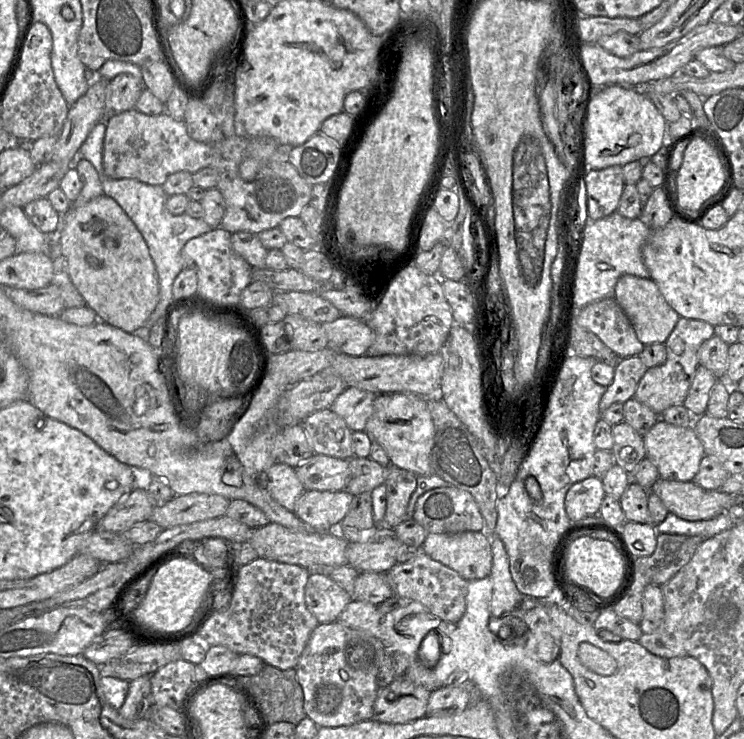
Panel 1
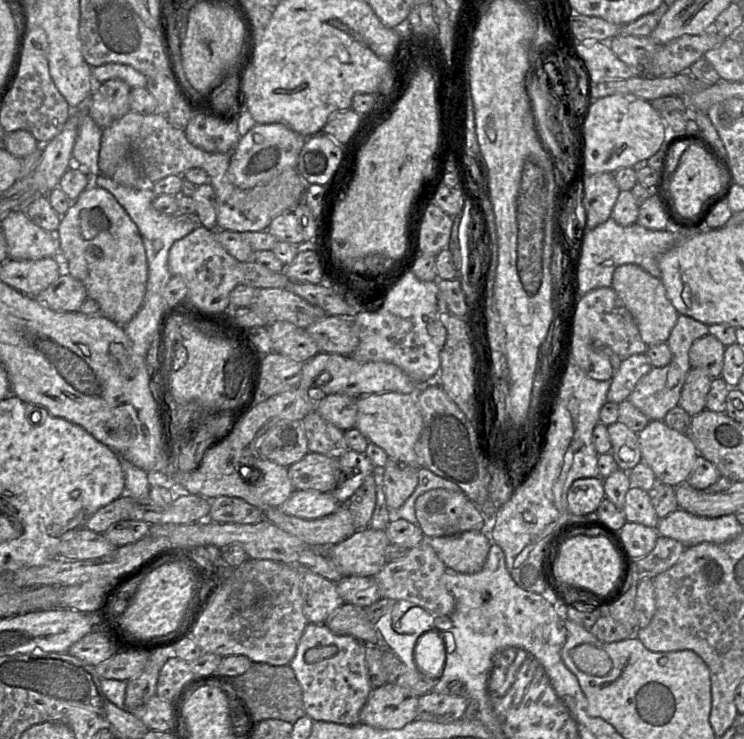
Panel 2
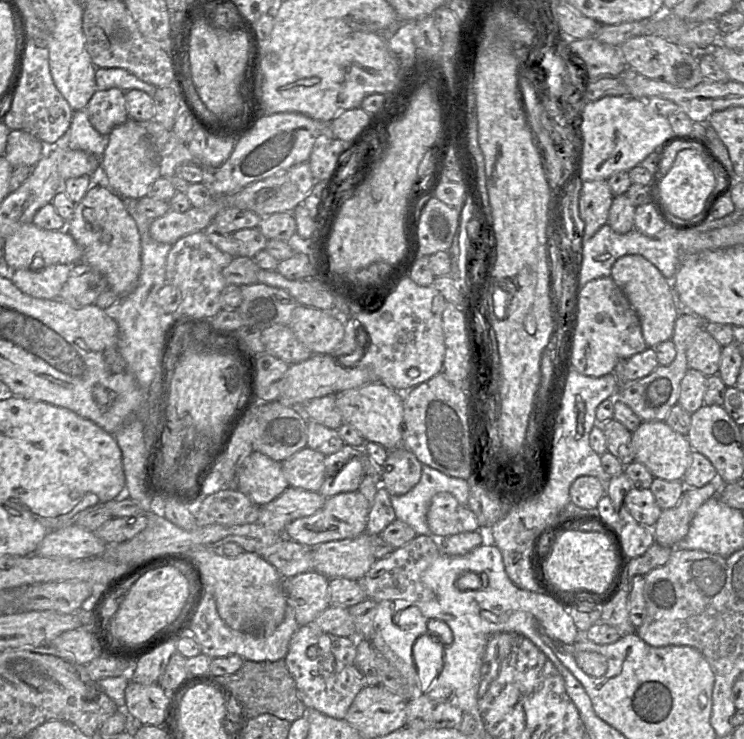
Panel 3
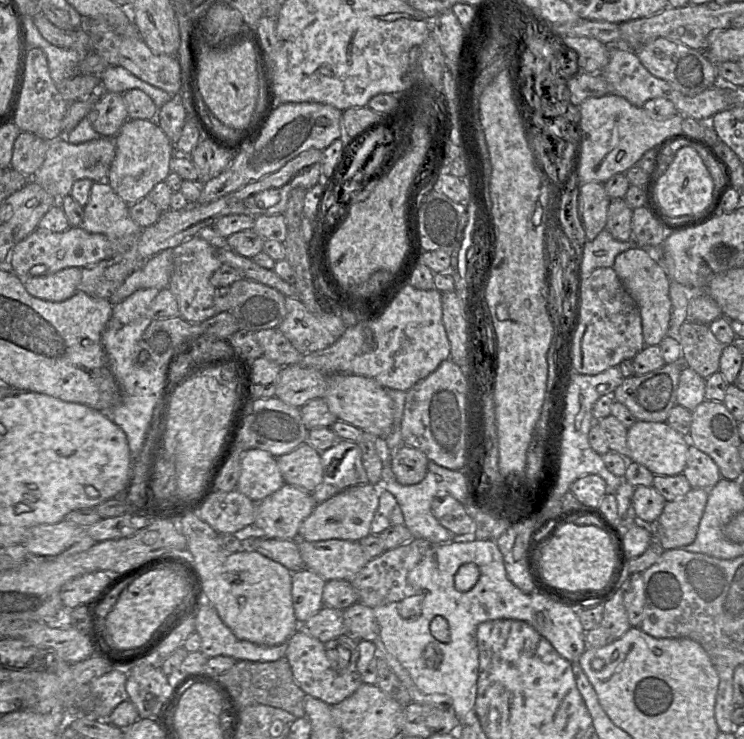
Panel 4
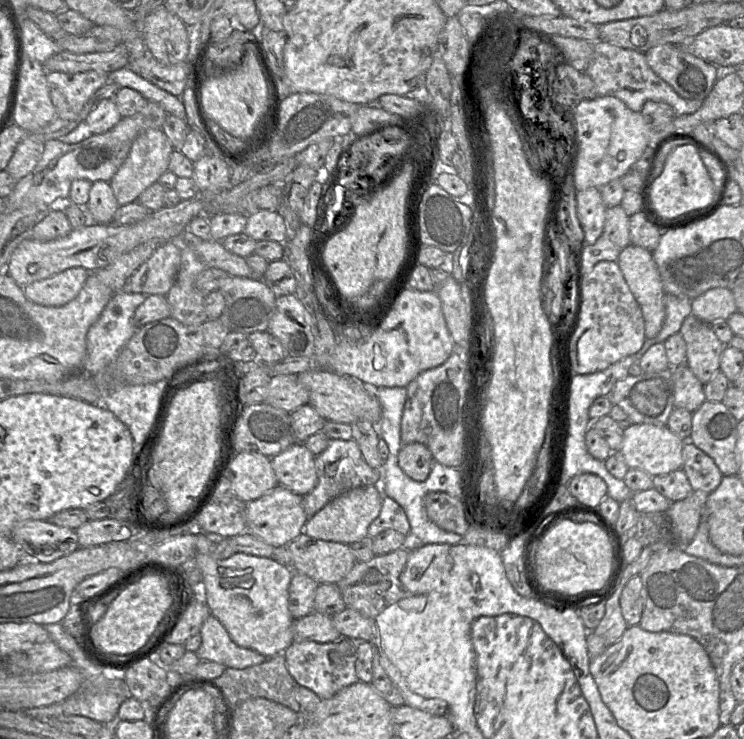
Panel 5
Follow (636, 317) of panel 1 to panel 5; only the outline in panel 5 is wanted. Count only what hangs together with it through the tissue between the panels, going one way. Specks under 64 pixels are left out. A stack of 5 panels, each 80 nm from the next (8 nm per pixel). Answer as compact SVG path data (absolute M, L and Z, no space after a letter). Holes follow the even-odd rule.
M629 244L617 259L623 276L640 305L645 325L645 337L654 338L662 329L666 309L662 281L652 250Z

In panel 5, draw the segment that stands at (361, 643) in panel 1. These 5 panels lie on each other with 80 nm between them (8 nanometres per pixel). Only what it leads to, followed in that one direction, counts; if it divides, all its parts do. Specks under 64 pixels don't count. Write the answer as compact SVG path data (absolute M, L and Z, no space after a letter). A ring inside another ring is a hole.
M340 635L336 641L328 643L295 640L282 654L295 682L312 690L321 699L331 698L344 687L359 680L355 670L357 641L354 639Z

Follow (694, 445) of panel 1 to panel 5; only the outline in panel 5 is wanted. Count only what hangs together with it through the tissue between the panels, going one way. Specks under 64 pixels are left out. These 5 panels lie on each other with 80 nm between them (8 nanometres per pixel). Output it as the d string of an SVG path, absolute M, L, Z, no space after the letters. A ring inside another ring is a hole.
M632 424L623 431L619 455L628 468L639 469L651 477L666 475L683 466L683 444L666 425Z

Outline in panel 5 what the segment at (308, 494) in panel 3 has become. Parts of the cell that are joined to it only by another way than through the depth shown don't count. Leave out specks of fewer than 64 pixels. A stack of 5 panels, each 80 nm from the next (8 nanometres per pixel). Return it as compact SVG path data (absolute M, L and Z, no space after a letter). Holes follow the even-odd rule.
M278 486L262 497L245 504L247 531L274 547L287 546L303 533L307 515L303 497L291 490Z

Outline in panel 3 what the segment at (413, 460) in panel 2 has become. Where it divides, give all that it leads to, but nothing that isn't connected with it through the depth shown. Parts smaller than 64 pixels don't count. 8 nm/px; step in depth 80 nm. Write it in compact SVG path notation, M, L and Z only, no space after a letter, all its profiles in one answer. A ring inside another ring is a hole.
M372 382L336 394L336 406L343 423L353 426L366 440L382 445L388 451L402 447L404 394L381 382Z

